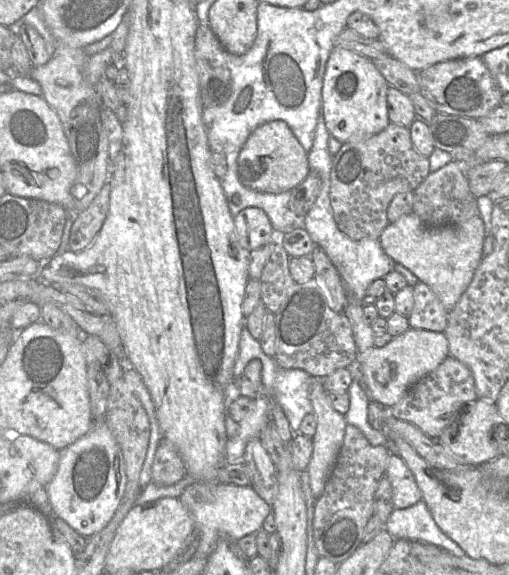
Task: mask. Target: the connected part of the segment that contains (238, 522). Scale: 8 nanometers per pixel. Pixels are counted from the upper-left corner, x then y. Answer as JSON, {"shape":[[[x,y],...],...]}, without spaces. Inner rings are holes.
{"shape":[[[197,481],[190,484],[179,496],[195,522],[199,547],[194,556],[208,558],[220,539],[238,541],[247,534],[256,534],[264,519],[272,512],[268,505],[252,488],[217,481]]]}

